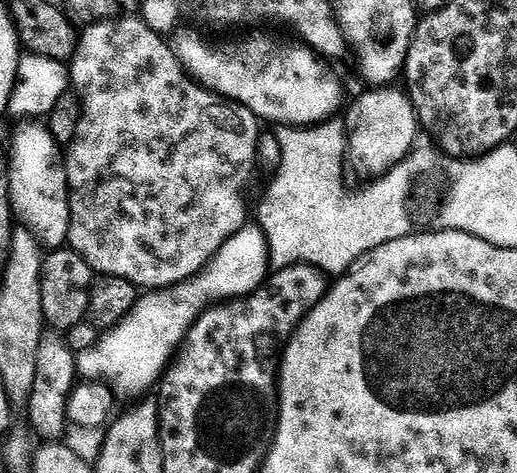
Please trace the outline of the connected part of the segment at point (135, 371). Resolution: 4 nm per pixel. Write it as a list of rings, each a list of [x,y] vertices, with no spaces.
[[[261,224],[244,226],[235,237],[234,234],[227,236],[221,249],[201,271],[169,287],[155,288],[147,292],[150,293],[147,297],[140,298],[138,306],[119,323],[118,329],[112,330],[86,358],[81,358],[81,376],[86,379],[103,377],[110,381],[118,397],[145,398],[149,394],[146,392],[161,382],[162,374],[202,310],[215,303],[249,296],[266,284],[270,265],[270,242]]]

